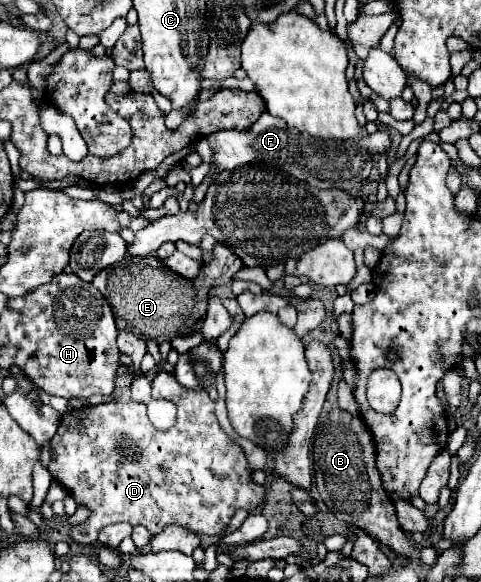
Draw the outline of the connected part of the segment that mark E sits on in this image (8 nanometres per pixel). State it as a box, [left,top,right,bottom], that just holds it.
[92,243,242,343]

